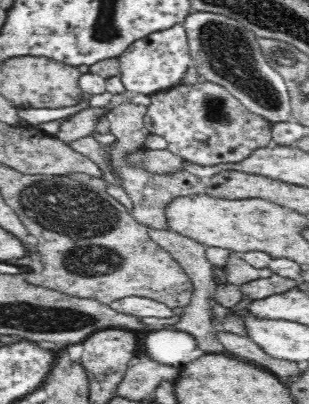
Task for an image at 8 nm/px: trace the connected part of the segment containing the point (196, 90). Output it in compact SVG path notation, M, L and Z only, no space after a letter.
M214 82L178 85L150 95L144 124L150 133L164 137L166 148L182 160L202 166L237 163L253 150L268 146L271 123L250 112L230 91Z

